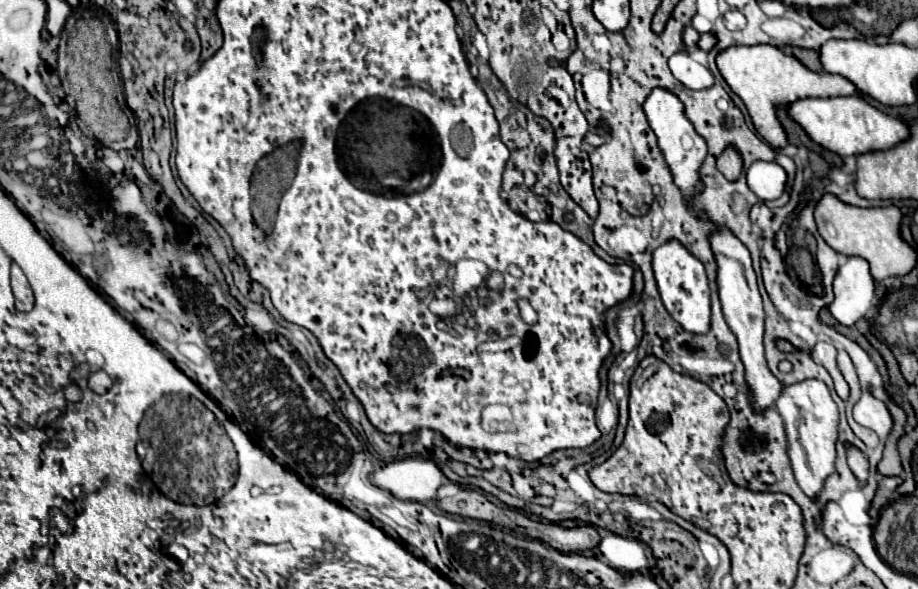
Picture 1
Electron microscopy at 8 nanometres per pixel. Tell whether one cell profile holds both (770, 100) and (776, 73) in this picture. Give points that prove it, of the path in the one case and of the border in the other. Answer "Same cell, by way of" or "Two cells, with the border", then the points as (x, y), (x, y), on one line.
Same cell, by way of (769, 87)

